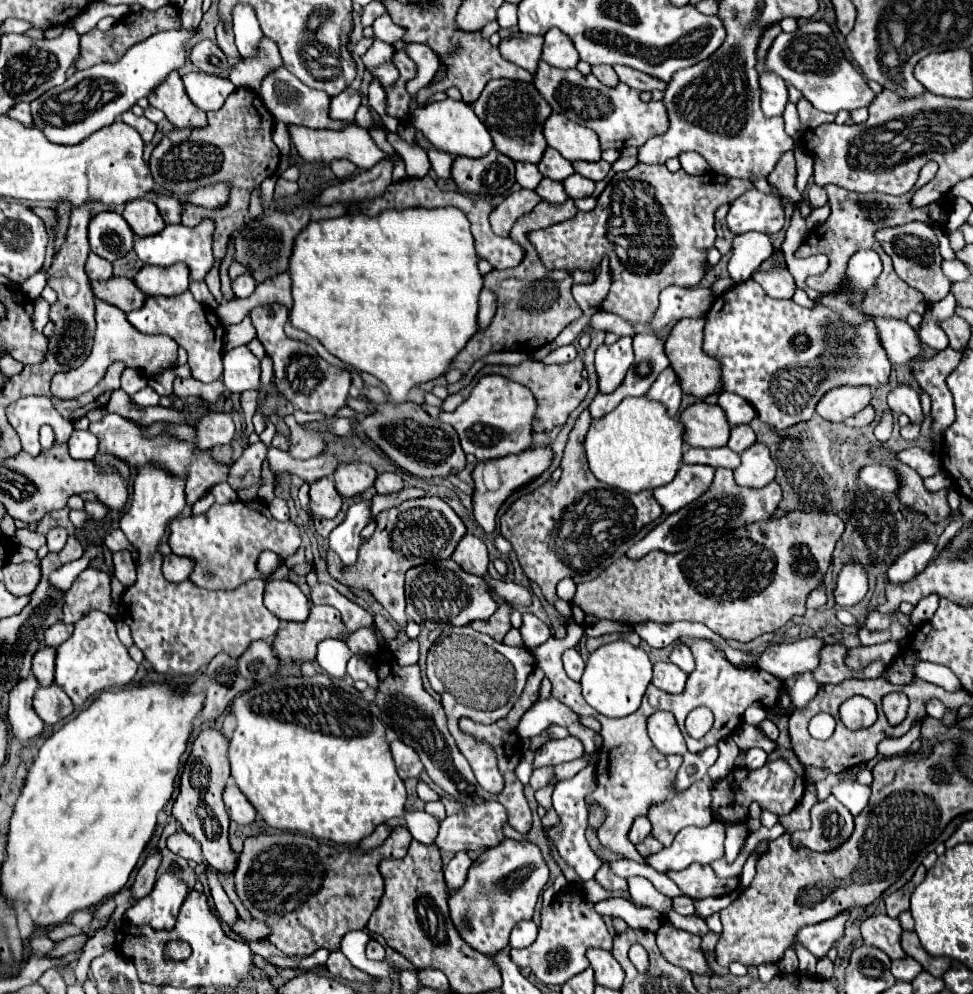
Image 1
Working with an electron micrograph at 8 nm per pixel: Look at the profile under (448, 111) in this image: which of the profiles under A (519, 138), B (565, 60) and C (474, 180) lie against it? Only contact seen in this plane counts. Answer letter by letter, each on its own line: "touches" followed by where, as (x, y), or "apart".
A: touches (484, 125)
B: apart
C: touches (473, 157)

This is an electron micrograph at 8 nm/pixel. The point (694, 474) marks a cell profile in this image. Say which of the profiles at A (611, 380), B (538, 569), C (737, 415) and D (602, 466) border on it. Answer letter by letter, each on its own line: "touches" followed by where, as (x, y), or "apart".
A: apart
B: touches (657, 501)
C: apart
D: touches (660, 486)

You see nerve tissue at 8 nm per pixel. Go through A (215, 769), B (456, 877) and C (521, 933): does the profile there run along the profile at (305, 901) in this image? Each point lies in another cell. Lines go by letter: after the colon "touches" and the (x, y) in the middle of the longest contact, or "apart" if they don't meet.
A: touches (236, 864)
B: apart
C: apart

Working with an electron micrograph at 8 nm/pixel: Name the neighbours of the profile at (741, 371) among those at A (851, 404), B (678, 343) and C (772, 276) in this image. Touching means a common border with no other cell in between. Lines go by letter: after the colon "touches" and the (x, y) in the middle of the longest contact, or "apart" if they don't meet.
A: touches (837, 386)
B: touches (711, 355)
C: touches (767, 293)

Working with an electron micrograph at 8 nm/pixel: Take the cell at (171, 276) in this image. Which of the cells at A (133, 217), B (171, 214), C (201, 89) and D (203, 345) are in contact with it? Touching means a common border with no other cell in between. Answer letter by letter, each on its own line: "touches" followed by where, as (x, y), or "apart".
A: apart
B: apart
C: apart
D: touches (168, 296)

